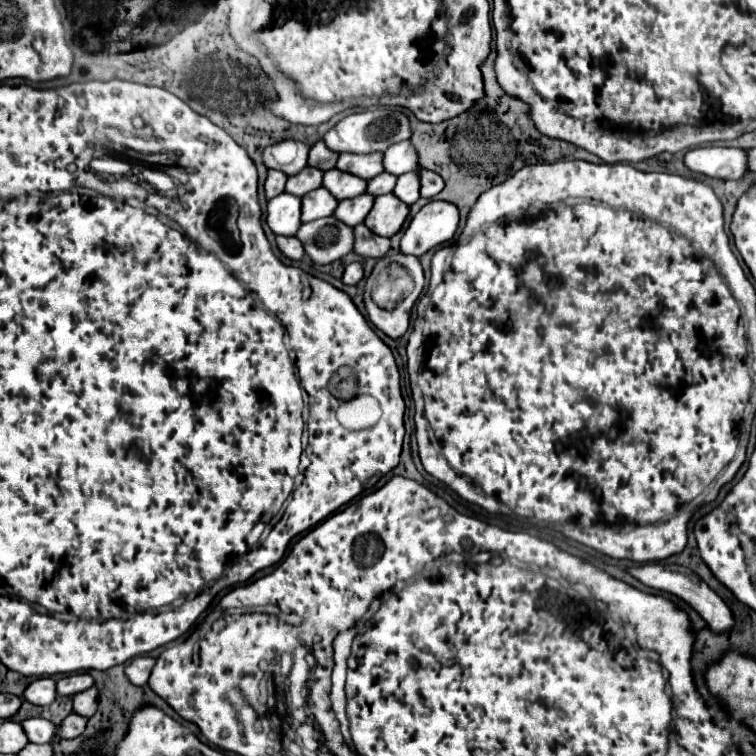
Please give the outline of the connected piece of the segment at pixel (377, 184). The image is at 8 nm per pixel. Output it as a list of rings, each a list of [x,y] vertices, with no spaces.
[[[386,171],[384,173],[380,173],[380,175],[376,175],[374,179],[370,179],[368,181],[368,193],[372,193],[372,195],[384,195],[384,193],[390,193],[392,191],[392,187],[396,185],[396,175],[388,175]]]

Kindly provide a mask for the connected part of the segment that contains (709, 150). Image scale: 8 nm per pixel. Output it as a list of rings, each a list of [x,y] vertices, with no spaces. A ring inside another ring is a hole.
[[[696,147],[684,157],[688,169],[718,177],[718,179],[742,179],[748,173],[746,149],[740,147]]]

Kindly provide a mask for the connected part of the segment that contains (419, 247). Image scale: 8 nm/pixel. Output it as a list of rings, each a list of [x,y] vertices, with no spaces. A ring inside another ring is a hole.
[[[430,201],[410,221],[402,235],[400,251],[420,257],[428,249],[450,241],[458,229],[458,223],[460,211],[454,203]]]

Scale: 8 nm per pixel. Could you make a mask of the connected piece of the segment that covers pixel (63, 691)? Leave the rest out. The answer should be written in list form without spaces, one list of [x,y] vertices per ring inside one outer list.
[[[74,673],[74,675],[68,675],[68,677],[62,677],[56,685],[56,691],[58,695],[76,695],[84,689],[90,689],[94,685],[94,679],[88,675],[88,673]]]

